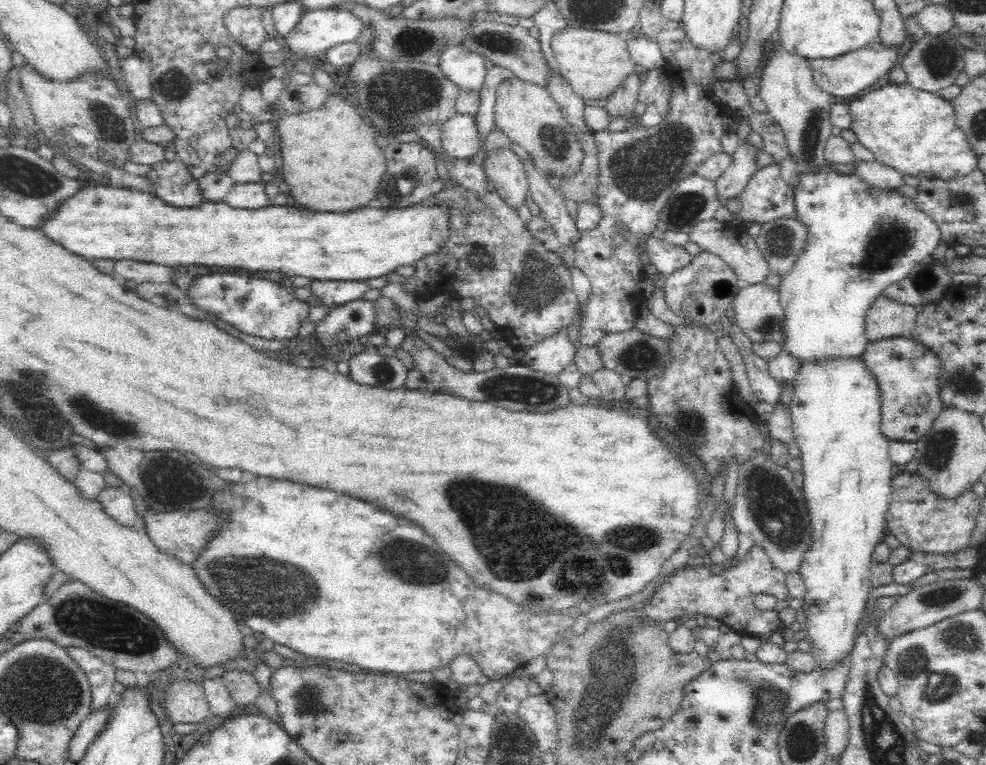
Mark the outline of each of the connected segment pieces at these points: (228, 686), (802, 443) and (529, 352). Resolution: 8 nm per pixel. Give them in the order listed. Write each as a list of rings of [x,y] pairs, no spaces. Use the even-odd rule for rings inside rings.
[[[227,671],[220,677],[220,682],[237,707],[254,704],[260,696],[260,686],[253,674],[246,671]]]
[[[861,358],[851,360],[830,360],[830,362],[824,364],[806,364],[804,367],[800,367],[798,373],[793,379],[793,392],[794,396],[791,400],[789,410],[791,411],[791,419],[793,426],[793,433],[795,436],[796,444],[800,448],[800,460],[802,460],[802,474],[804,474],[803,480],[803,499],[808,511],[809,520],[809,535],[810,540],[808,546],[804,549],[799,562],[798,572],[803,580],[804,587],[804,606],[802,606],[802,612],[804,612],[804,632],[806,632],[805,640],[808,641],[809,656],[816,661],[816,672],[828,673],[836,669],[837,666],[844,665],[849,657],[854,653],[856,644],[856,638],[858,637],[861,626],[861,621],[864,620],[865,610],[867,610],[868,600],[871,598],[870,592],[872,592],[872,583],[870,582],[870,576],[872,576],[872,554],[875,546],[880,544],[883,533],[886,531],[885,514],[888,512],[889,498],[891,495],[891,480],[892,462],[888,458],[887,446],[889,440],[880,432],[881,423],[881,407],[880,407],[880,393],[873,380],[872,375],[864,368]]]
[[[565,331],[548,336],[532,348],[524,350],[519,363],[528,365],[534,372],[558,376],[568,364],[574,363],[576,349]]]

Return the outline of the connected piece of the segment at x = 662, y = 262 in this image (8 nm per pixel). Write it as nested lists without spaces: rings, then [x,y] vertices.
[[[654,236],[648,238],[647,253],[650,264],[656,267],[658,273],[666,276],[688,267],[694,261],[694,255],[689,254],[686,248],[670,244],[665,239],[656,239]]]

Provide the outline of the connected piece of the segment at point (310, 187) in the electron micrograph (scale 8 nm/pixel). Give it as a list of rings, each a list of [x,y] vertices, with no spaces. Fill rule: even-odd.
[[[342,90],[328,94],[327,99],[324,100],[320,108],[291,115],[282,114],[280,120],[276,122],[276,134],[280,138],[280,142],[277,145],[278,147],[280,146],[280,154],[282,155],[282,176],[284,182],[290,187],[290,195],[287,200],[293,204],[316,212],[350,212],[356,208],[366,207],[372,201],[372,198],[378,194],[379,182],[386,174],[387,168],[383,150],[376,145],[378,133],[359,115],[355,103]]]

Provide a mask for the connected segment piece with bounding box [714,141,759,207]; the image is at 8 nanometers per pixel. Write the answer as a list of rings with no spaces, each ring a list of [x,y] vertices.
[[[741,142],[734,156],[734,163],[714,183],[717,204],[726,206],[728,200],[736,200],[744,192],[748,181],[759,169],[756,164],[757,151],[752,144]]]

